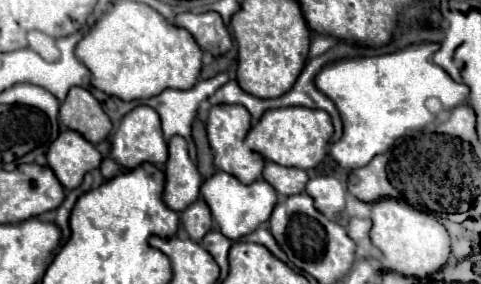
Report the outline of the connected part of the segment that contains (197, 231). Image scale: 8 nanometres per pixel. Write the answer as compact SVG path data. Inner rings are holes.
M198 198L196 202L192 202L192 206L188 206L184 212L180 212L180 220L182 220L182 226L186 228L188 236L194 242L200 242L204 238L204 234L212 228L212 212L210 212L208 204L204 202L204 198Z

